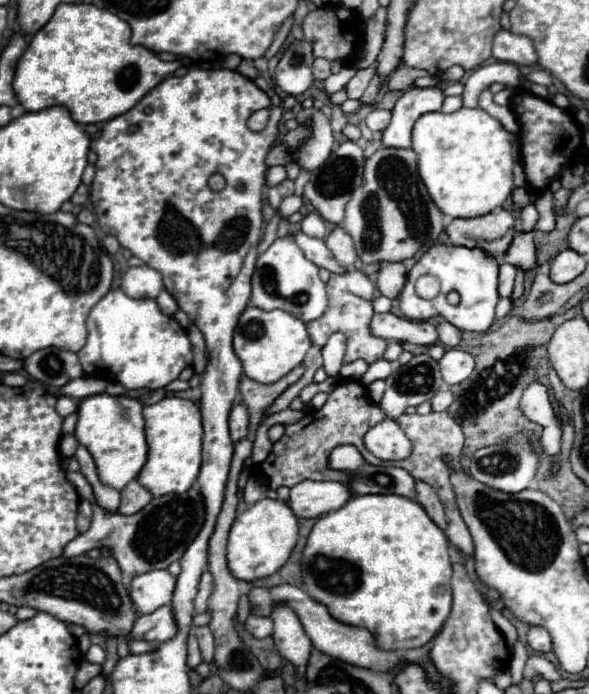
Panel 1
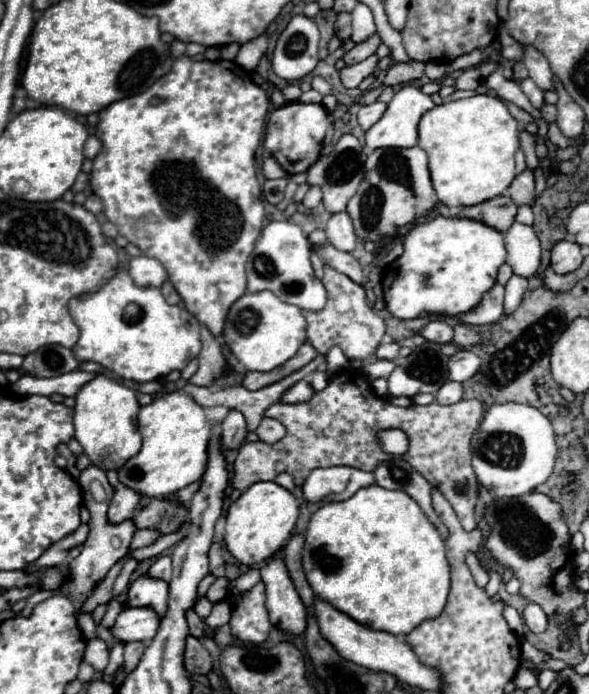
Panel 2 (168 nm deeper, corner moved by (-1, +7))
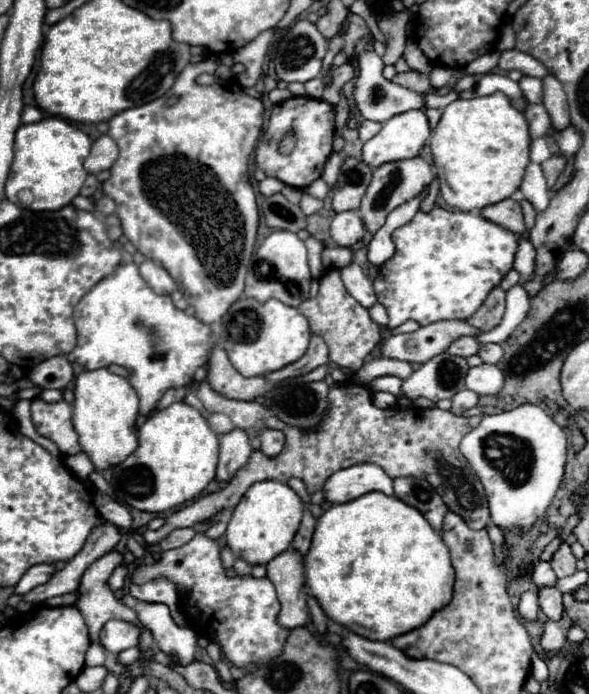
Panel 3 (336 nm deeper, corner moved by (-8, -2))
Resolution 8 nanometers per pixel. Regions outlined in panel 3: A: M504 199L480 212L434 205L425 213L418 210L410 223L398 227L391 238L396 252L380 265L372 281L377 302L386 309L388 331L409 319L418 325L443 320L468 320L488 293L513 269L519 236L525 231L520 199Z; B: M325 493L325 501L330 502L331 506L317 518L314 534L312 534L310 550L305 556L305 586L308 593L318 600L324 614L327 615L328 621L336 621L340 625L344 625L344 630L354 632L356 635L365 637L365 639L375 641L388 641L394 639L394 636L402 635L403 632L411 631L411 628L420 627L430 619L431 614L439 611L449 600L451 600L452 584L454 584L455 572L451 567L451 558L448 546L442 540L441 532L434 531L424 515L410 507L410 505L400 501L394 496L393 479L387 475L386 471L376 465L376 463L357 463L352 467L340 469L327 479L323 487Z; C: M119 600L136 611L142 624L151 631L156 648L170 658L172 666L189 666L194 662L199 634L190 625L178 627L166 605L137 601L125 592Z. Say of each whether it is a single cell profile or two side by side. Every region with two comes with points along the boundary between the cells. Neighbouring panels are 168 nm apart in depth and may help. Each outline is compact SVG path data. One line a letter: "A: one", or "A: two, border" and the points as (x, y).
A: two, border (478, 212), (493, 222), (513, 231), (518, 236)
B: two, border (393, 496), (379, 490), (372, 490), (345, 502), (331, 504)
C: one

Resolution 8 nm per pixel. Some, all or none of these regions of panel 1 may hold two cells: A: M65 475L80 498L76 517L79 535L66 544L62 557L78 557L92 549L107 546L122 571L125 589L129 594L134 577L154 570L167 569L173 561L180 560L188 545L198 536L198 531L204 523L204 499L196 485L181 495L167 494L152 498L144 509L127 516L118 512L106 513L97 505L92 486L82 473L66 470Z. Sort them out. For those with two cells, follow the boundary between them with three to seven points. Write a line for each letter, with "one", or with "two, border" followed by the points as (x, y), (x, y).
A: two, border (80, 499), (86, 498), (90, 502), (92, 505), (92, 515), (88, 528), (79, 534)

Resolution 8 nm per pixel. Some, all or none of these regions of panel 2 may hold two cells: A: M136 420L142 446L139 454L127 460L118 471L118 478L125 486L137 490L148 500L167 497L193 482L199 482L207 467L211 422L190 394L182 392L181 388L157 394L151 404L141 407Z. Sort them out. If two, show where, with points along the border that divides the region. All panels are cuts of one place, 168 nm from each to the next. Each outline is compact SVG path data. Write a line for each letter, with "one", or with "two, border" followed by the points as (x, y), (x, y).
A: one

